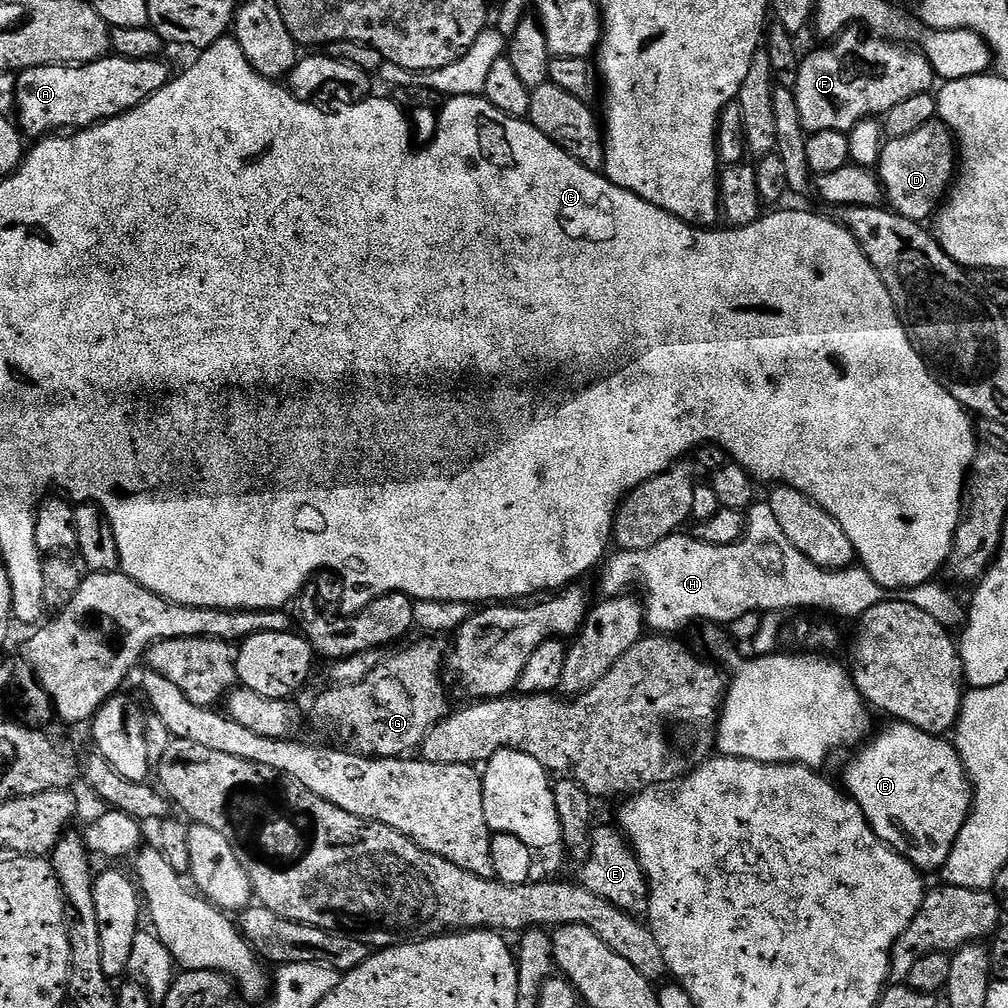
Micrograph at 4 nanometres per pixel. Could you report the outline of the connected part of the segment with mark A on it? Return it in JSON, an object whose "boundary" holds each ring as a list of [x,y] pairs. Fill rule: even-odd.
{"boundary":[[[109,54],[103,60],[92,64],[47,64],[37,68],[27,68],[19,73],[16,84],[15,115],[20,115],[18,127],[25,137],[44,138],[61,130],[83,130],[100,123],[101,120],[112,120],[124,112],[134,110],[144,100],[148,100],[158,90],[165,88],[170,79],[168,68],[163,59],[131,60],[115,54]]]}

